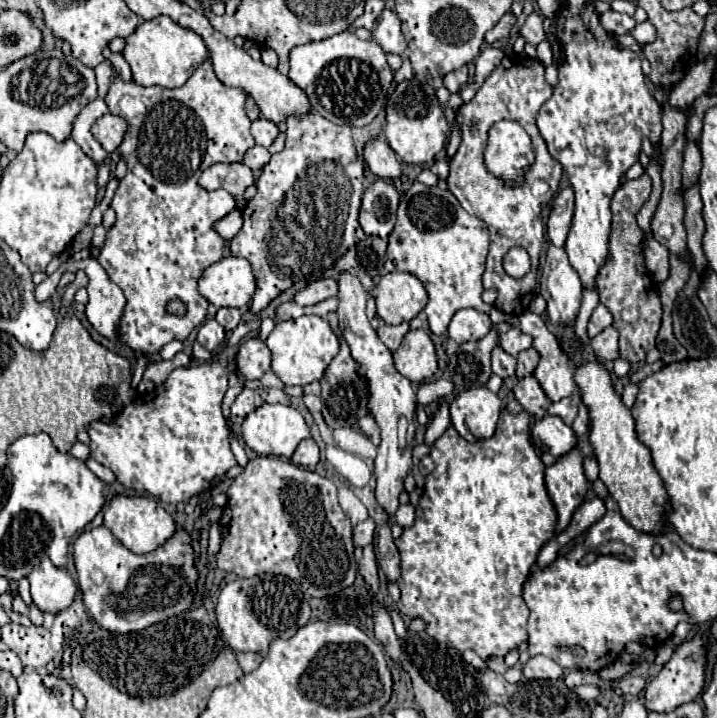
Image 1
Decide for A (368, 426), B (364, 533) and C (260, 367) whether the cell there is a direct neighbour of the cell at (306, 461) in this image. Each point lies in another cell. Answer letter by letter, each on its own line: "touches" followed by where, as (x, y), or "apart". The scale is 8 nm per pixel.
A: apart
B: apart
C: apart

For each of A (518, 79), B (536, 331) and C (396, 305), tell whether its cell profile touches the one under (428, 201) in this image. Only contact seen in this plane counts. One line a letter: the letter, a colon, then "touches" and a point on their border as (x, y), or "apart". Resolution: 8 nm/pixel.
A: touches (484, 222)
B: apart
C: touches (420, 282)

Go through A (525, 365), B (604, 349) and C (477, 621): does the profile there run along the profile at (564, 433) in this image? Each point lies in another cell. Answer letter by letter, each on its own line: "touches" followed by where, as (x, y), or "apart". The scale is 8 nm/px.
A: apart
B: apart
C: touches (530, 436)

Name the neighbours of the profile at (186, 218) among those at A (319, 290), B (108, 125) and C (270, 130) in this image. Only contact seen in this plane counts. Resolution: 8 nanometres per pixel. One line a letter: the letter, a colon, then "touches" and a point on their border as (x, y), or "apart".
A: apart
B: touches (126, 129)
C: touches (251, 133)

